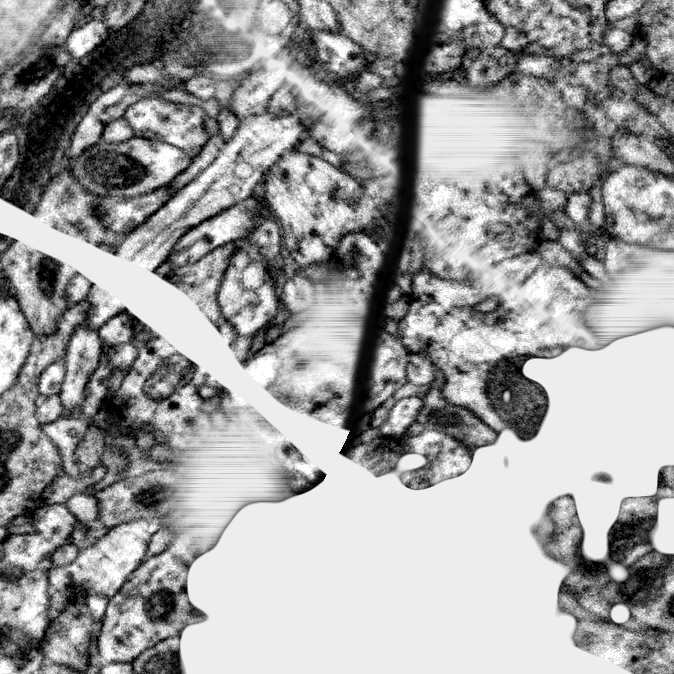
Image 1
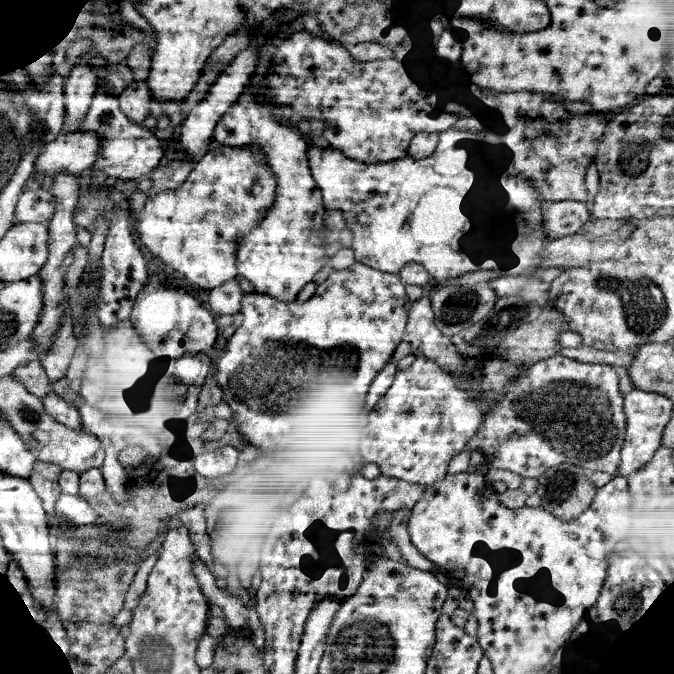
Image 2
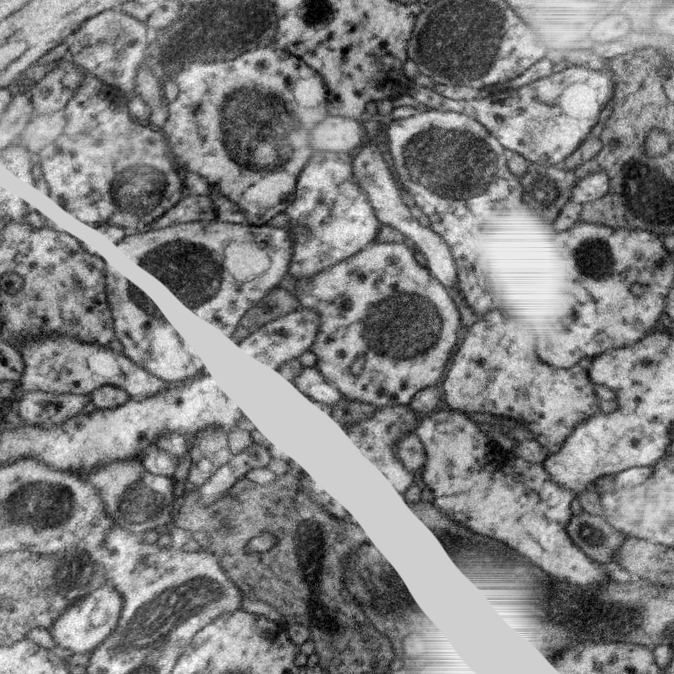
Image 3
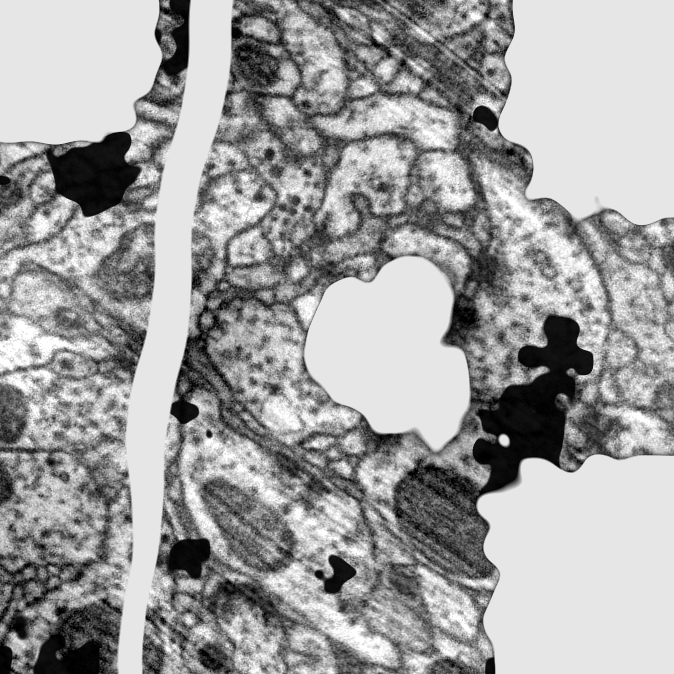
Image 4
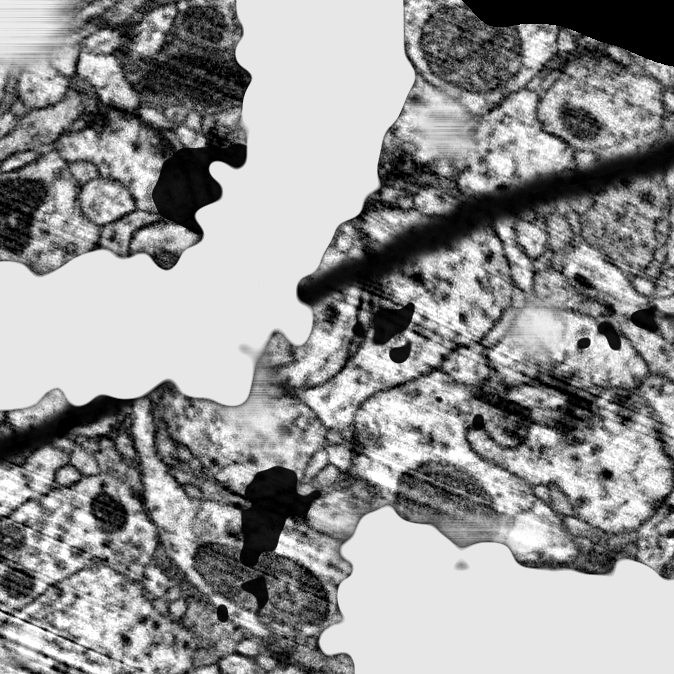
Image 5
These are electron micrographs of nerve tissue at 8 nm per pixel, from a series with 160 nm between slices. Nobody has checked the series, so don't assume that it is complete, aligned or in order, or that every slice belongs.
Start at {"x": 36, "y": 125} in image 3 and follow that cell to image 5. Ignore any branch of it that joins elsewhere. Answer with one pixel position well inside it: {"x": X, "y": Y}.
{"x": 37, "y": 85}

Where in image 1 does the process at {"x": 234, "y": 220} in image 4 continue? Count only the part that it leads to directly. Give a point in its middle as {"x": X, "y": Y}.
{"x": 161, "y": 386}

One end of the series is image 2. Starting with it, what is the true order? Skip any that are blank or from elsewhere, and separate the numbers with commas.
2, 1, 4, 5, 3

